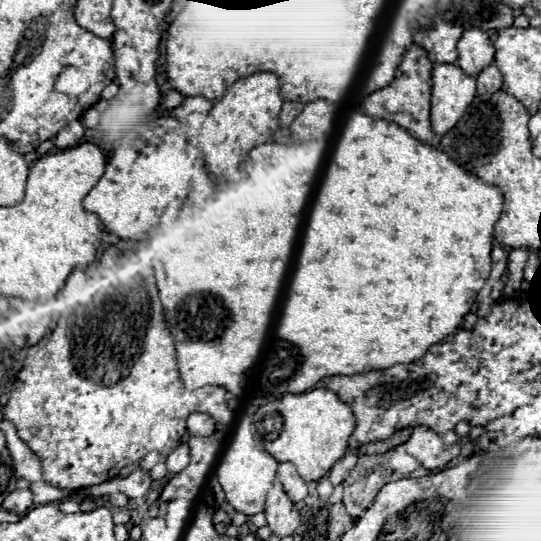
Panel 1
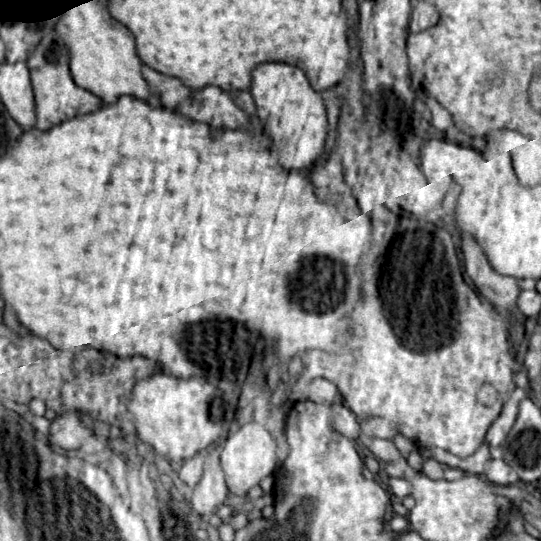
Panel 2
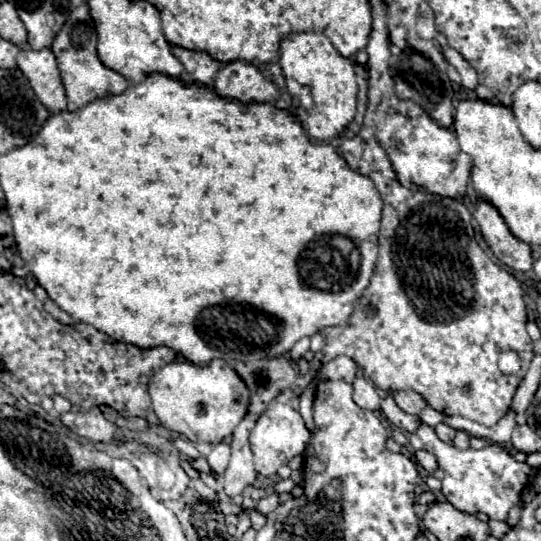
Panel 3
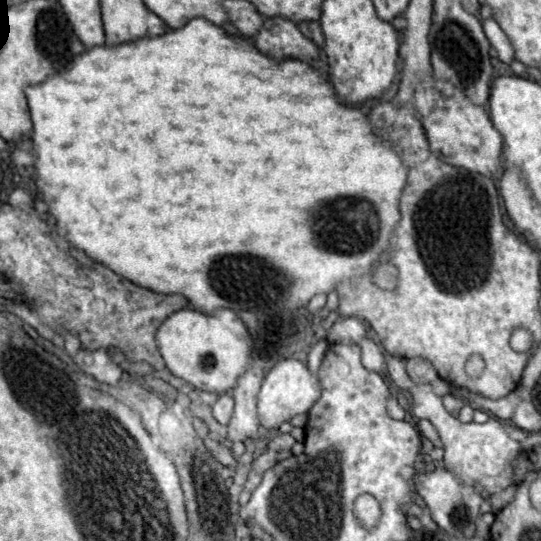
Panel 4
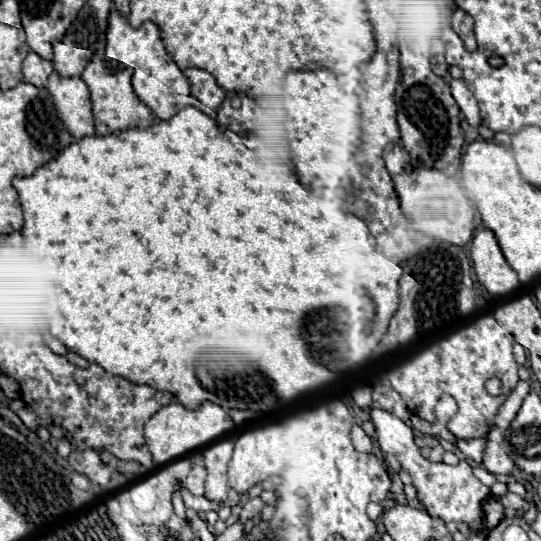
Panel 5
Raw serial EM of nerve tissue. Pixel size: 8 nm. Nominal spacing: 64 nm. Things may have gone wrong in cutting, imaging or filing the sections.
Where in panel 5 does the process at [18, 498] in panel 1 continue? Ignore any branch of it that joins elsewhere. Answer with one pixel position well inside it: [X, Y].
[495, 460]

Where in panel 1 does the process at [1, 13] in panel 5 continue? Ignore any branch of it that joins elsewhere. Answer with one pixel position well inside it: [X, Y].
[475, 49]

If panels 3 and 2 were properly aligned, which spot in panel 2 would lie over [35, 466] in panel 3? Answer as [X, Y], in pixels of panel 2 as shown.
[6, 470]

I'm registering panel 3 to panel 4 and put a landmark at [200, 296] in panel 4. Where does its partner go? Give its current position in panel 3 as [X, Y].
[185, 347]

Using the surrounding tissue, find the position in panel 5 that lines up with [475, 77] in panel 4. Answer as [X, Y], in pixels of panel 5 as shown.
[444, 141]

